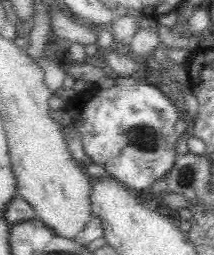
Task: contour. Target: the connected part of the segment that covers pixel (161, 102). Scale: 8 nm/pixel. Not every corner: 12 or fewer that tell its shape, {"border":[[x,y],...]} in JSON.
{"border":[[115,76],[73,123],[92,164],[148,191],[177,158],[182,110]]}

